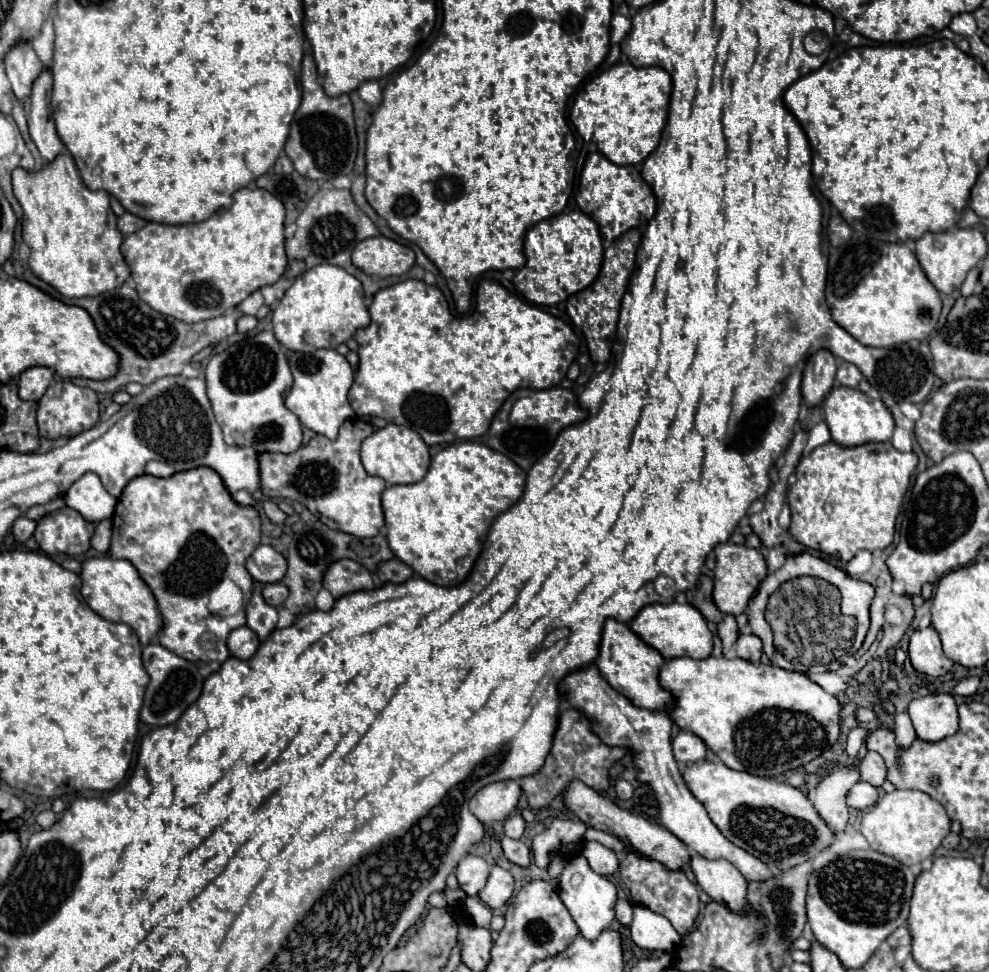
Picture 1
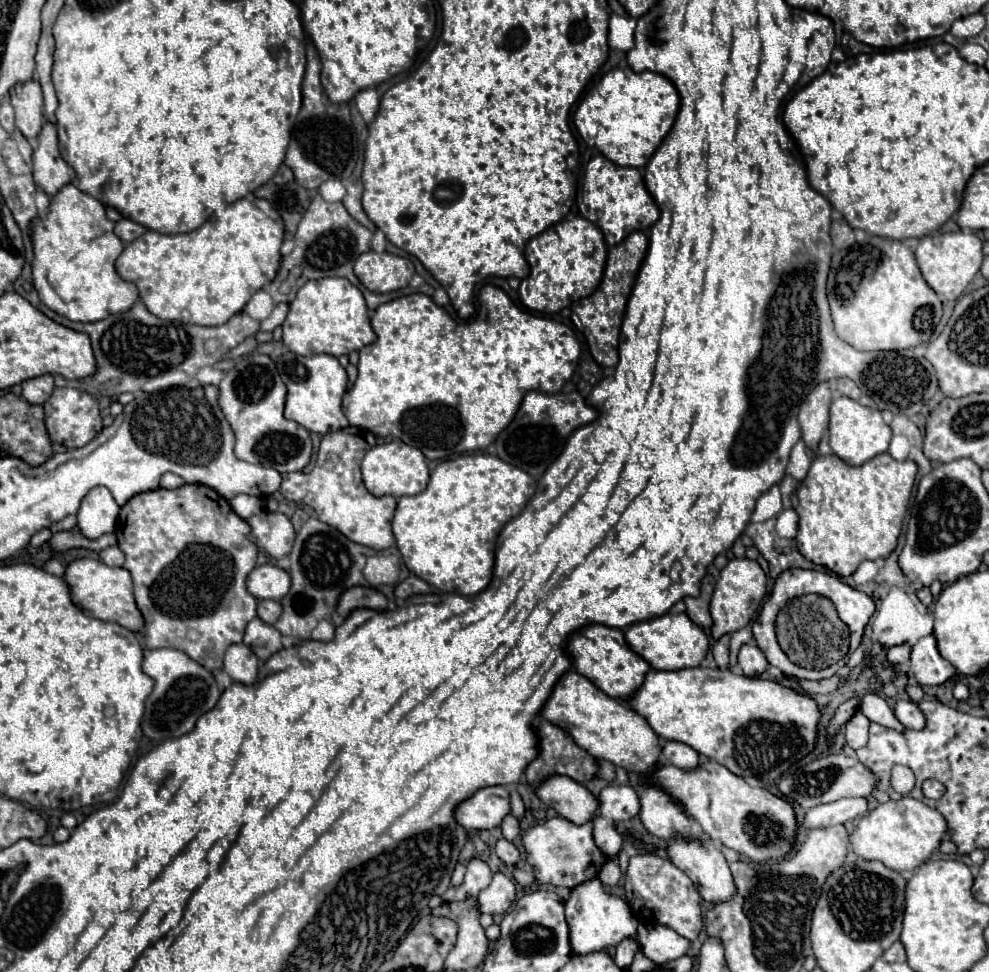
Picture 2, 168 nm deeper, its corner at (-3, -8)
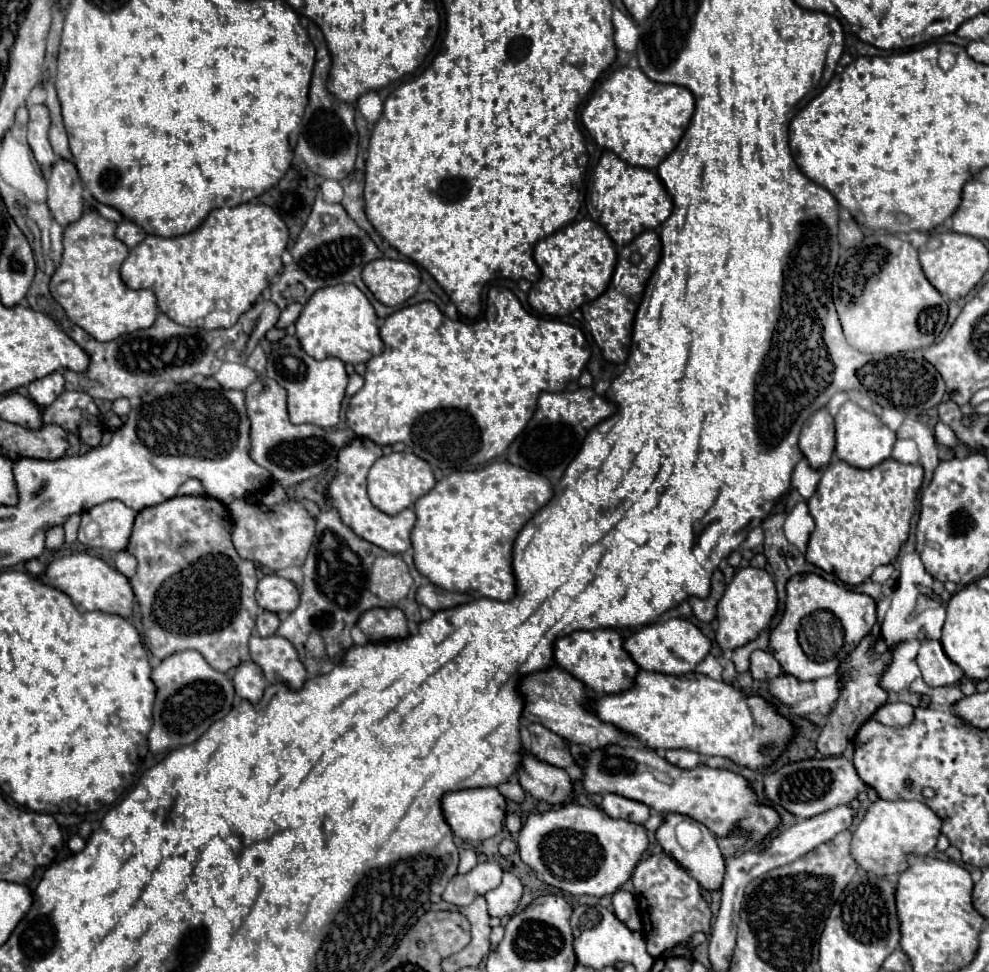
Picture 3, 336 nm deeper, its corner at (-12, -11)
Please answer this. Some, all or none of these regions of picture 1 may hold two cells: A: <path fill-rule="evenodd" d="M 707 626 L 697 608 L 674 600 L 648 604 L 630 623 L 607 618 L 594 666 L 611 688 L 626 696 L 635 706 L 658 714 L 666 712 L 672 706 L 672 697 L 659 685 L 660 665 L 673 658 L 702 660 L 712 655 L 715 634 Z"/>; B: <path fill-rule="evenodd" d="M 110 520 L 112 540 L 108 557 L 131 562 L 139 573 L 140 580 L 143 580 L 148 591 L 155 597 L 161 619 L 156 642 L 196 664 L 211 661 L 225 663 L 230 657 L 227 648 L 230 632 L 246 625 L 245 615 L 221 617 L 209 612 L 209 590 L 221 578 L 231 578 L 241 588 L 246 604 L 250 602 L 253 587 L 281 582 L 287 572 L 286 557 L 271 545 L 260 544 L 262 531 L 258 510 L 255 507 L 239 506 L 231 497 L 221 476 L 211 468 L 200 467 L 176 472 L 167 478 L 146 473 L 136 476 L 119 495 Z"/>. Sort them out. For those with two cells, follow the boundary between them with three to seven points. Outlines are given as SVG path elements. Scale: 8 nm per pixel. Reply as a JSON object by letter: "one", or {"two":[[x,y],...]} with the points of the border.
{"A":{"two":[[628,623],[628,626],[641,639],[653,647],[666,660]]},"B":{"two":[[260,545],[244,563],[246,571],[256,584]]}}

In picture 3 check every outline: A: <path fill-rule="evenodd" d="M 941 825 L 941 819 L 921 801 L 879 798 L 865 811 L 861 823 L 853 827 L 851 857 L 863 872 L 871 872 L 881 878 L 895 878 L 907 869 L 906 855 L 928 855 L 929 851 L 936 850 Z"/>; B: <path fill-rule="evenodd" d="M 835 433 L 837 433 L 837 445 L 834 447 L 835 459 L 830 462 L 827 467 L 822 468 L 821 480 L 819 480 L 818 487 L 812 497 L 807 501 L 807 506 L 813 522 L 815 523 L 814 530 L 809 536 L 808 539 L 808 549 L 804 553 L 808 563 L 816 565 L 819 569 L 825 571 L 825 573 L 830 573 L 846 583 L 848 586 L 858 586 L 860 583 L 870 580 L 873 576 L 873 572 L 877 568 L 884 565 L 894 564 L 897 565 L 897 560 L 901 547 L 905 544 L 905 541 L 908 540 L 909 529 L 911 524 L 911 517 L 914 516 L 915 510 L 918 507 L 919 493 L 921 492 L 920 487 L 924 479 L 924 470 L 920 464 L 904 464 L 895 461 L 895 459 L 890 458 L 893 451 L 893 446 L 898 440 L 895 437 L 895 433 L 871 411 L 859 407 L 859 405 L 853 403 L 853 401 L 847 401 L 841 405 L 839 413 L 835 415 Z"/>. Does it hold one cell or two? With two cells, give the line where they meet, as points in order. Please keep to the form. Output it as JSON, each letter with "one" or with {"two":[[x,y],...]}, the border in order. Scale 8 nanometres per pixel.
{"A":"one","B":{"two":[[889,458],[870,468],[858,468],[844,460],[835,459]]}}

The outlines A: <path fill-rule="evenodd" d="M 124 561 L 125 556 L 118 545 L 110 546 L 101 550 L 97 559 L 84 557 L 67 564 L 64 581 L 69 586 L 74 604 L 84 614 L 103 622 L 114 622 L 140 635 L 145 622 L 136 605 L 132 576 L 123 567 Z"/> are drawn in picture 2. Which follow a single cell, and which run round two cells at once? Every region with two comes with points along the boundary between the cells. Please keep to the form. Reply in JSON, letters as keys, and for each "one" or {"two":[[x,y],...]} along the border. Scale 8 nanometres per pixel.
{"A":{"two":[[98,558],[108,565],[122,567]]}}

